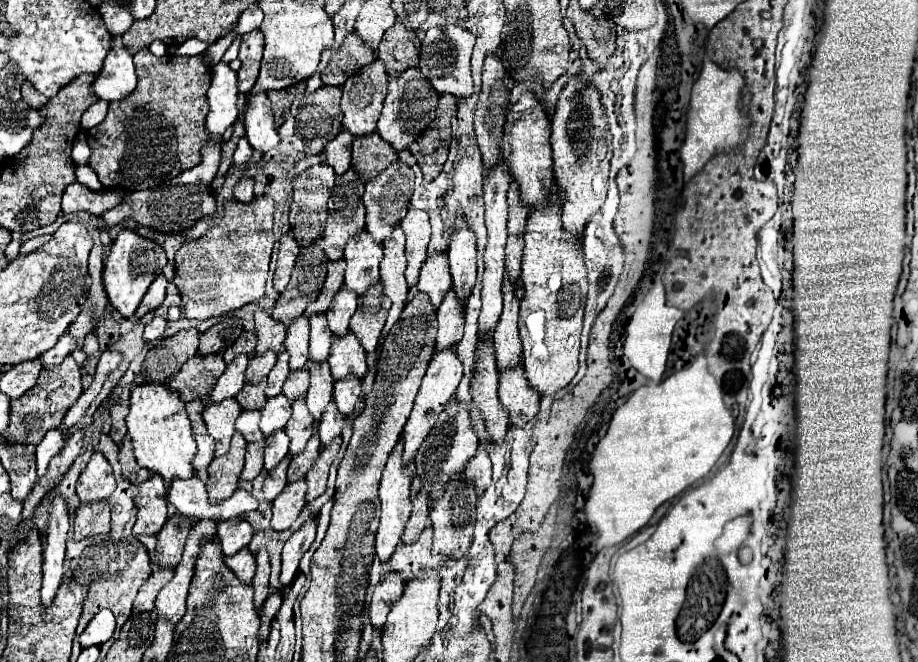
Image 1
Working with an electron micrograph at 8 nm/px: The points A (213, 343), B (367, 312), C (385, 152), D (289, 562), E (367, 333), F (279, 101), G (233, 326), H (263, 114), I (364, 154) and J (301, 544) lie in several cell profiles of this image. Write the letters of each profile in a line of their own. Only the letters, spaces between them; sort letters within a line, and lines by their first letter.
A G
B E
C I
D J
F
H

